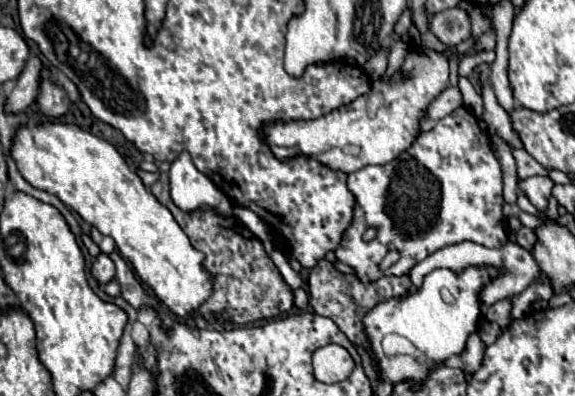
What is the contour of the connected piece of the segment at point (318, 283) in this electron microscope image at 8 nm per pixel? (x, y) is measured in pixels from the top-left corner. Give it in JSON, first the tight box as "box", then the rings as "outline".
{"box":[308,259,410,353],"outline":[[[326,259],[318,261],[318,265],[310,271],[308,277],[308,285],[310,285],[310,305],[314,309],[316,315],[324,315],[330,317],[340,331],[358,347],[364,347],[370,353],[370,343],[368,337],[364,333],[364,325],[362,319],[364,315],[378,303],[388,301],[392,297],[406,297],[410,293],[410,277],[382,277],[376,283],[362,283],[358,281],[354,274],[344,274],[334,269],[334,265]]]}

